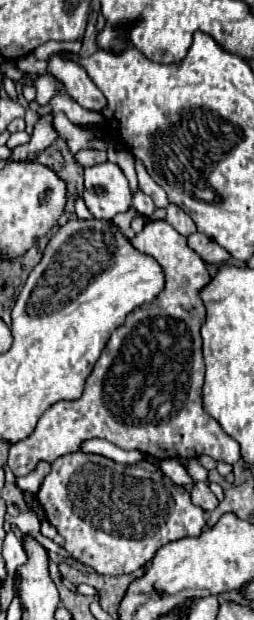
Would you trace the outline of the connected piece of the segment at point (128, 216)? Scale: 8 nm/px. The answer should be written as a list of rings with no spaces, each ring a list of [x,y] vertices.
[[[130,207],[126,213],[118,213],[112,221],[114,221],[124,233],[128,233],[128,229],[130,229],[130,221],[132,221],[134,217],[138,217],[138,215],[142,215],[142,213],[138,213],[134,207]]]

